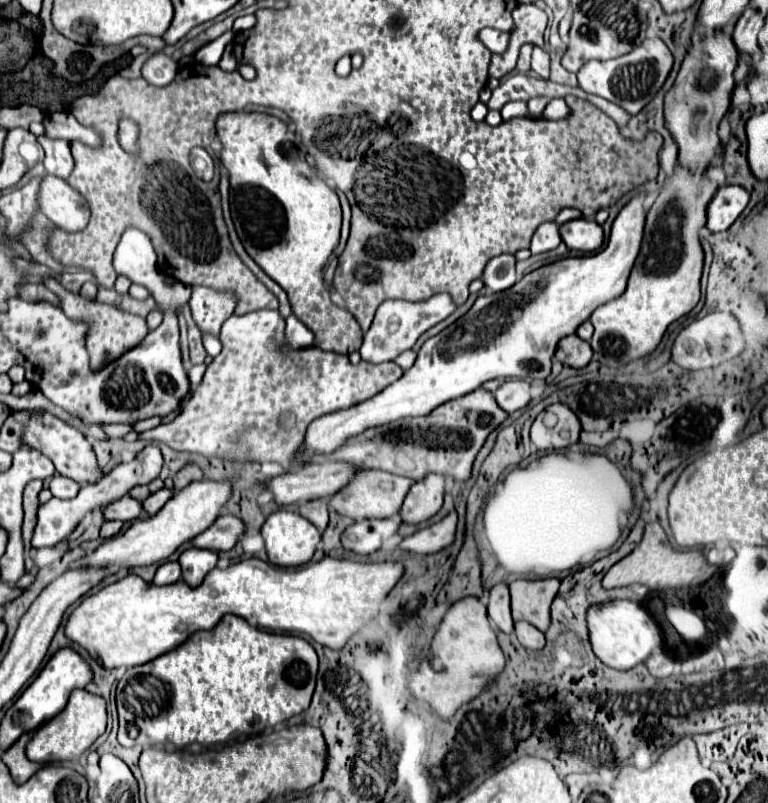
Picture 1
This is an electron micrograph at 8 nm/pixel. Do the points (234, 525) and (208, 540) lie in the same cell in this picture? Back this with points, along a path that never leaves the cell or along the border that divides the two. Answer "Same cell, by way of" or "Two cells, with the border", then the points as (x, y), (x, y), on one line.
Same cell, by way of (211, 545)

